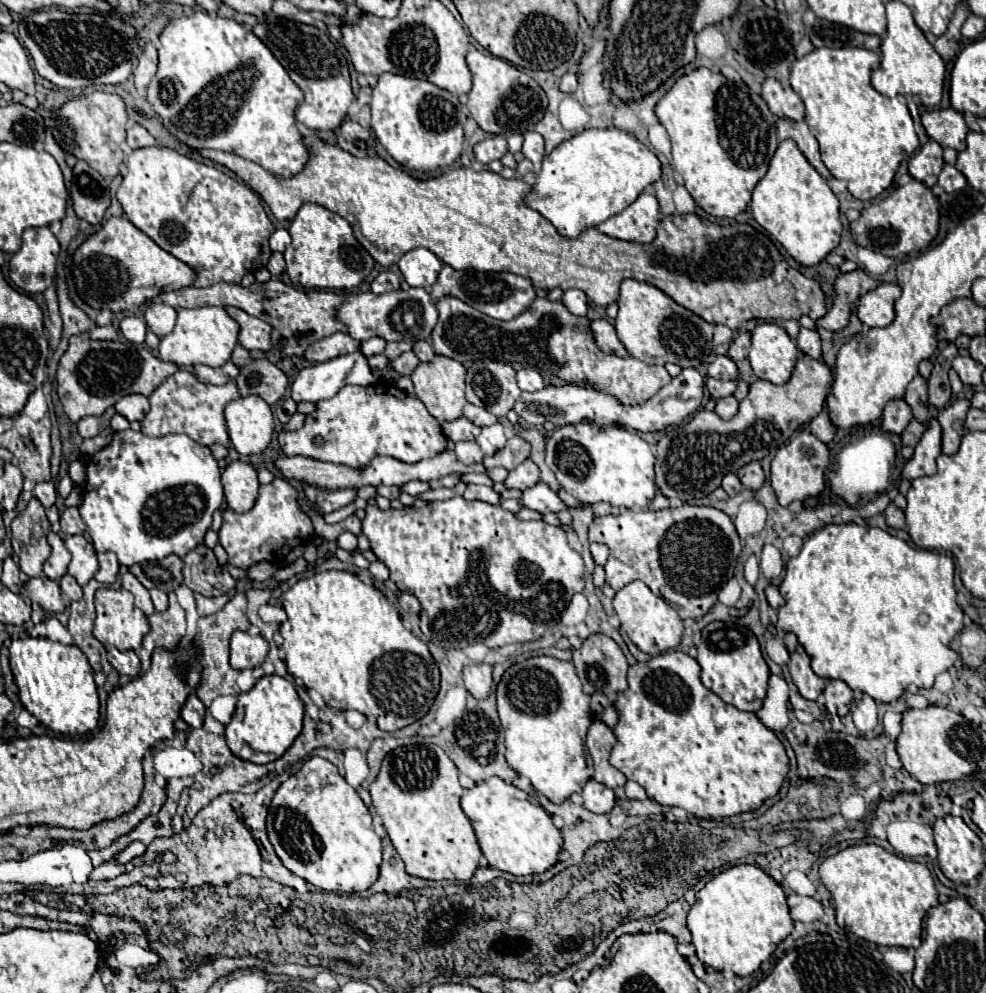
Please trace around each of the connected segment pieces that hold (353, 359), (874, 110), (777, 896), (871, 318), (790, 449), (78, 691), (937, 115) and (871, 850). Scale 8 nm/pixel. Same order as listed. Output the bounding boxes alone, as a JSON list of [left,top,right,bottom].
[[291,350,375,402],[791,48,919,202],[687,864,793,976],[857,282,901,326],[771,430,829,506],[9,636,99,734],[921,110,969,152],[819,844,939,948]]

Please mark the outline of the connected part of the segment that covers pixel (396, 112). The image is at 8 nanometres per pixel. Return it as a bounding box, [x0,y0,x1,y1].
[371,74,467,170]

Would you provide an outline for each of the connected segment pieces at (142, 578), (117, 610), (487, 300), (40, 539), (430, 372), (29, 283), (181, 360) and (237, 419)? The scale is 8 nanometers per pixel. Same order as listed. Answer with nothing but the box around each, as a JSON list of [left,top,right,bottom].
[[129,554,183,592],[93,588,149,650],[431,266,535,320],[11,498,51,576],[411,354,467,422],[9,226,59,294],[159,306,239,366],[225,396,273,454]]

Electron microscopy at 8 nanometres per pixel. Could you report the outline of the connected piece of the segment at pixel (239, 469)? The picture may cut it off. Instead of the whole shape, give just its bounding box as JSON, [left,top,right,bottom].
[223,460,257,512]

